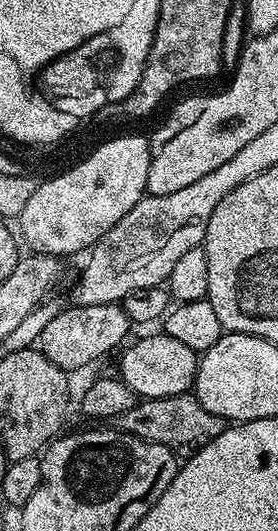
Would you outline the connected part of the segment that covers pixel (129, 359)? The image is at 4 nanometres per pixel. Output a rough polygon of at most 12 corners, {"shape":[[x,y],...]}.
{"shape":[[163,332],[130,341],[119,377],[138,399],[184,394],[198,351]]}

